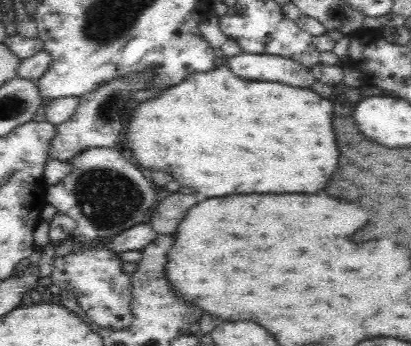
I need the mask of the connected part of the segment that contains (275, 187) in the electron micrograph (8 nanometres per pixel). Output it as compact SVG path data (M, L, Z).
M227 63L220 67L214 67L208 72L194 72L184 78L182 82L175 83L166 89L160 90L158 96L146 100L142 103L134 103L128 110L128 122L125 141L127 142L130 156L138 164L142 164L144 168L152 168L152 166L164 166L164 164L178 164L180 172L170 172L172 178L180 184L180 186L188 186L188 188L196 188L196 192L204 190L204 196L208 198L216 198L216 196L228 196L228 194L284 194L284 192L304 192L304 194L314 194L320 188L326 186L330 174L336 170L336 162L338 162L338 148L336 148L336 140L334 140L334 132L332 132L332 102L318 98L318 94L314 94L310 88L302 90L302 88L294 88L294 86L284 86L280 82L246 82L238 76L234 76Z

